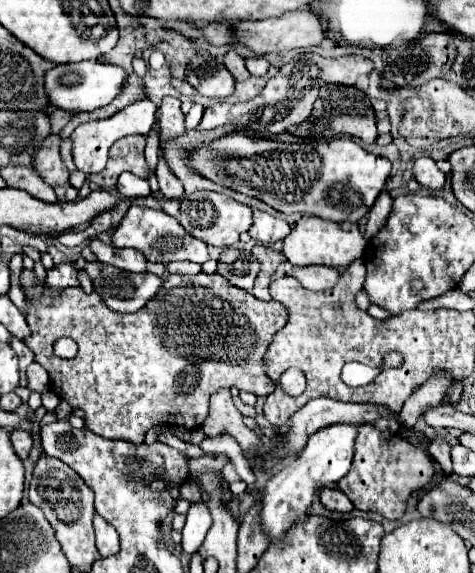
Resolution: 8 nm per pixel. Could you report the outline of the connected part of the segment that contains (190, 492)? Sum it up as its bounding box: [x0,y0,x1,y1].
[180,480,200,502]

